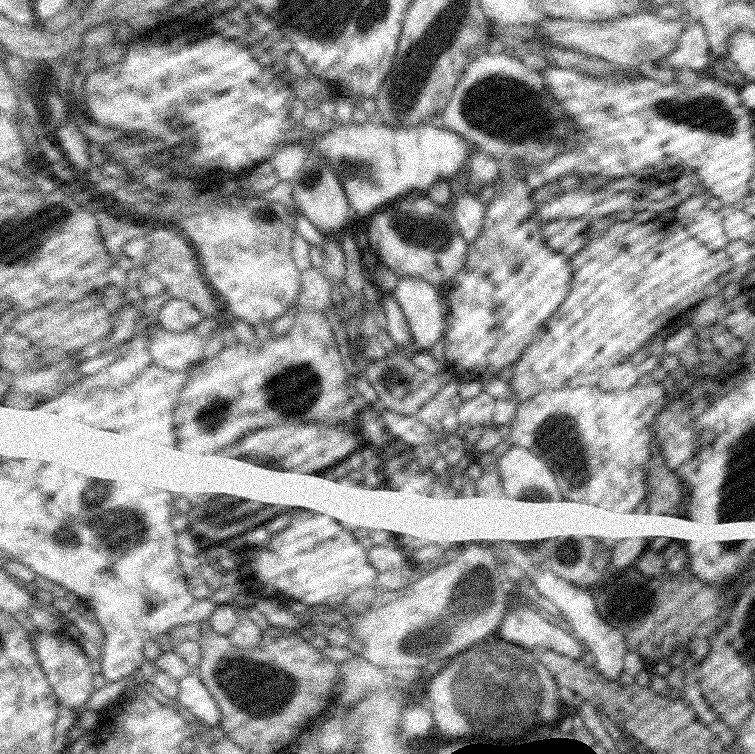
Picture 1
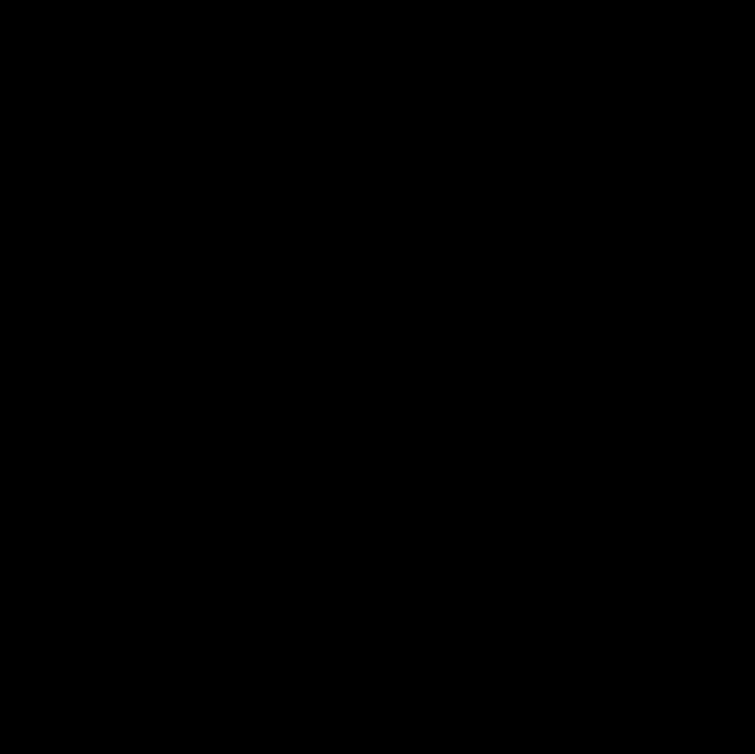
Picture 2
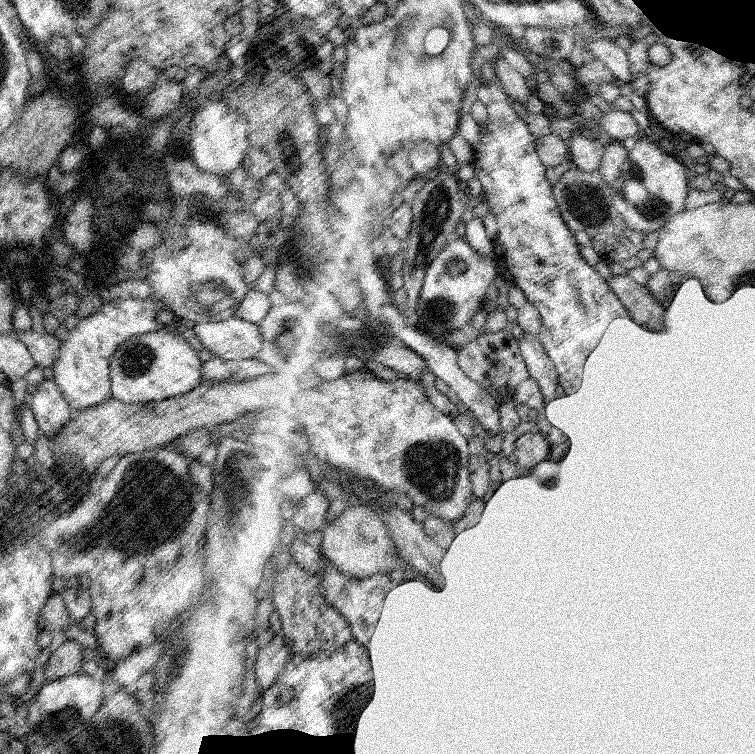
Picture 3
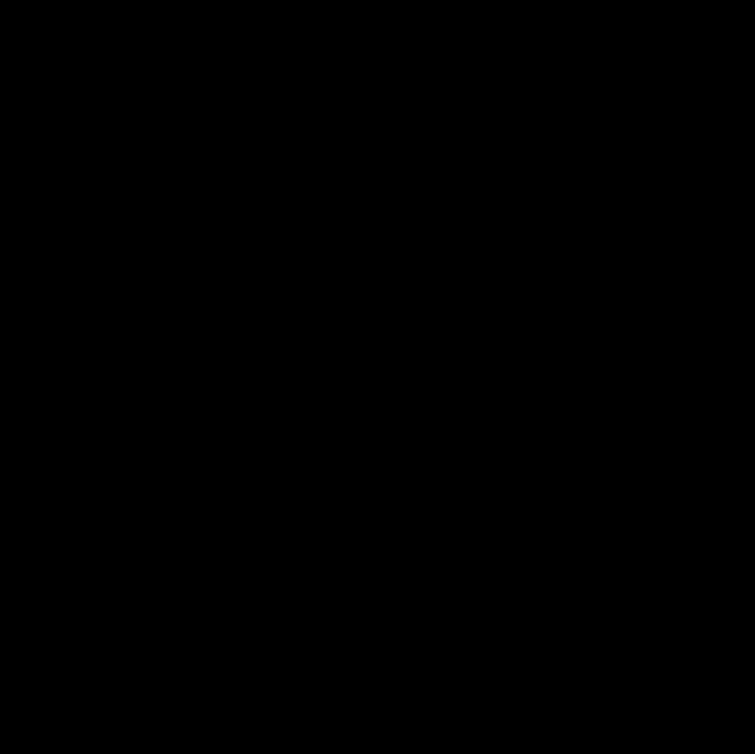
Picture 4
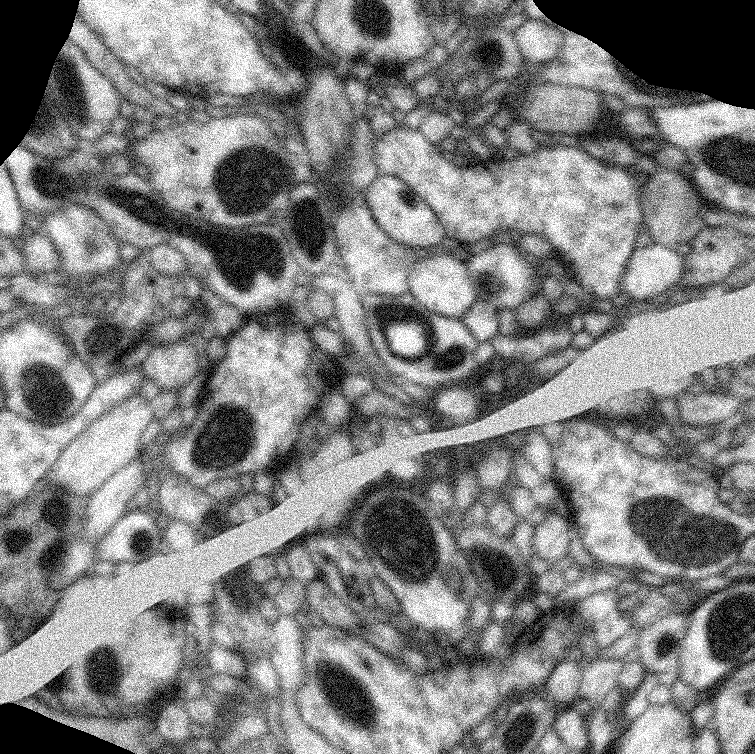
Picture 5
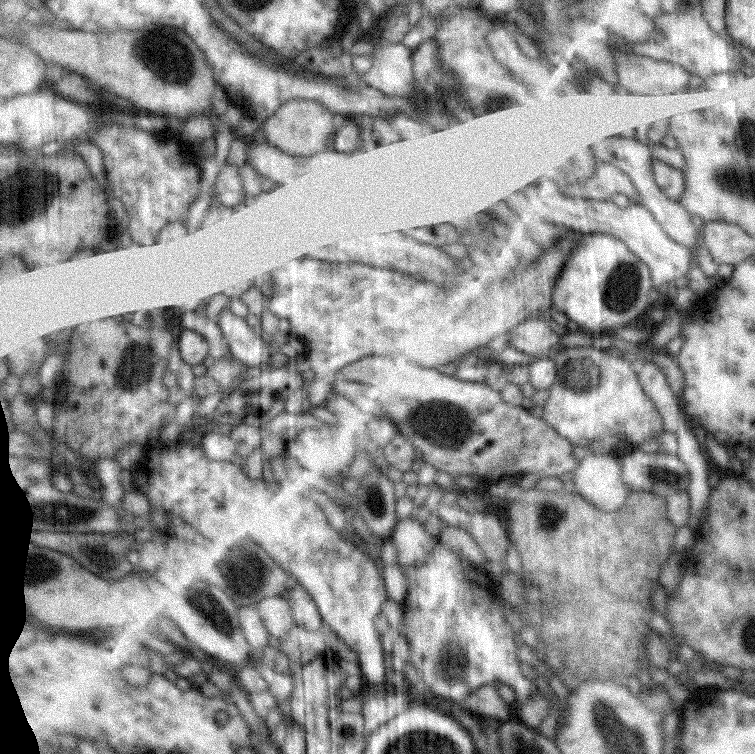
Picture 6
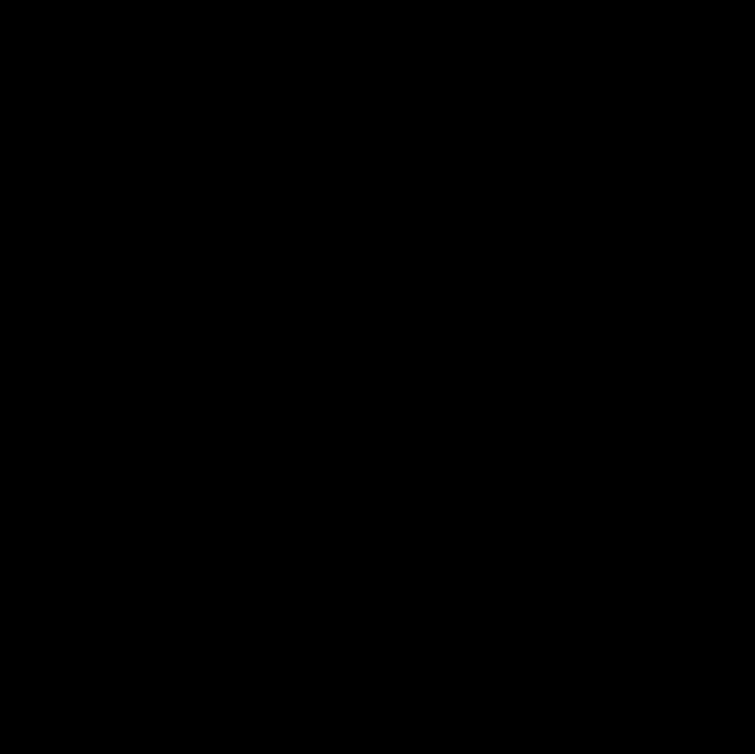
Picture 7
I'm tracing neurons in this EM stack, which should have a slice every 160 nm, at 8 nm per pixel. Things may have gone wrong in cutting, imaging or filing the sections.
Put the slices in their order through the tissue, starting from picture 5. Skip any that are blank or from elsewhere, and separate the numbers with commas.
5, 3, 6, 1

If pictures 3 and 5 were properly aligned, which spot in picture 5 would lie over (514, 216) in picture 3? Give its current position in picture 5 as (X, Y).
(504, 662)

